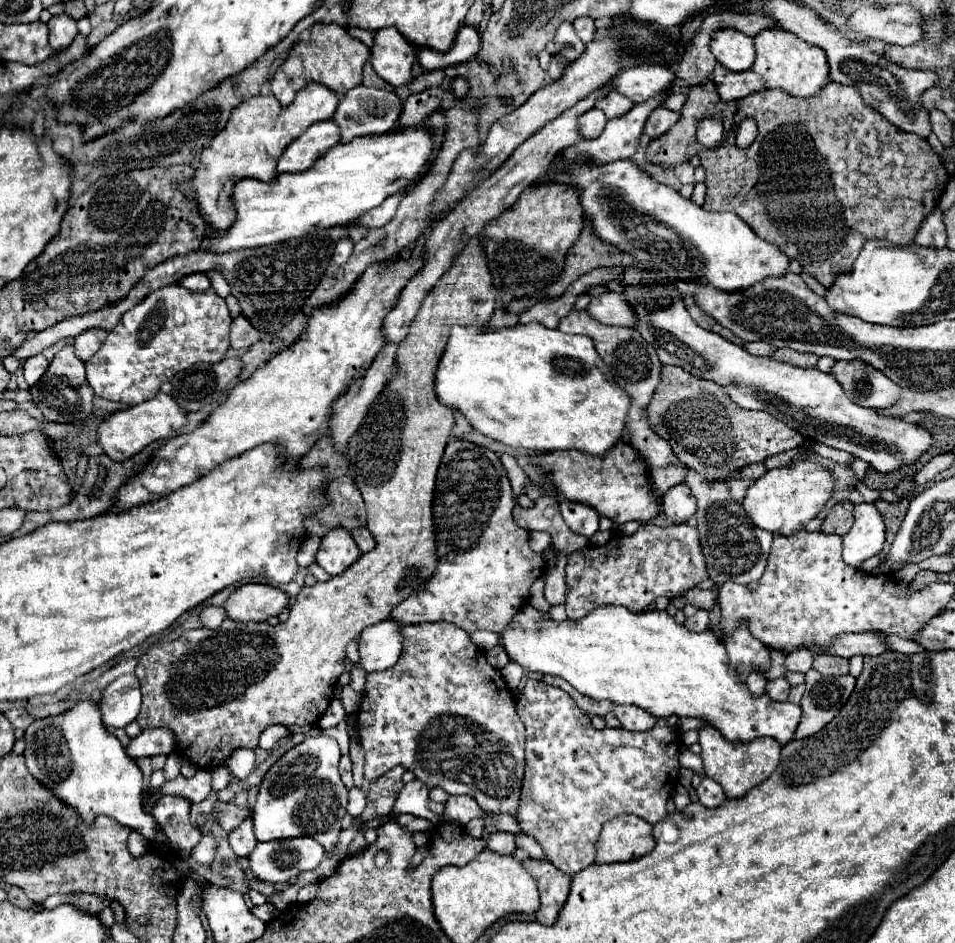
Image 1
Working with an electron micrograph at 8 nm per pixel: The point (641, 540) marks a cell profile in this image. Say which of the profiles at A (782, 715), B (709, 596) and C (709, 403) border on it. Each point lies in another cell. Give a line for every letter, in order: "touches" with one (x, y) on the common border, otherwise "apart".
A: touches (607, 604)
B: touches (687, 589)
C: apart

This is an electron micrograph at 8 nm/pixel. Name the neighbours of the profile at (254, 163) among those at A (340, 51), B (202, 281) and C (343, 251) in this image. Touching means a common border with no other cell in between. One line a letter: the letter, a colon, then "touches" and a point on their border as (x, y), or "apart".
A: touches (301, 89)
B: apart
C: apart

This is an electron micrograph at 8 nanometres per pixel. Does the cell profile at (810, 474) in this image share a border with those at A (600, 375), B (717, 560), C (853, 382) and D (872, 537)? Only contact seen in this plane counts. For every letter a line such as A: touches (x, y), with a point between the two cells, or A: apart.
A: apart
B: touches (753, 522)
C: apart
D: apart

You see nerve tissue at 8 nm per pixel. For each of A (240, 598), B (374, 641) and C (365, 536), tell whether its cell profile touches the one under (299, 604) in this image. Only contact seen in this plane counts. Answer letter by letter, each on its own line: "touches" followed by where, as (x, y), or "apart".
A: touches (245, 622)
B: touches (370, 626)
C: touches (373, 538)

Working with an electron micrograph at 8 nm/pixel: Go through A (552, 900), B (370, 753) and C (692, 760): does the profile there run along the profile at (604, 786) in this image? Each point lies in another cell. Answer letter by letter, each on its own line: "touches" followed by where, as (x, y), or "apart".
A: touches (559, 868)
B: touches (524, 755)
C: touches (679, 757)

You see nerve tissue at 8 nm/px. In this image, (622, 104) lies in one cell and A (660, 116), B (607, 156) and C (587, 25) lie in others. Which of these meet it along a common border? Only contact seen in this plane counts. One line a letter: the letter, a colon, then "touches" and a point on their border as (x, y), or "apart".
A: apart
B: touches (622, 114)
C: apart

